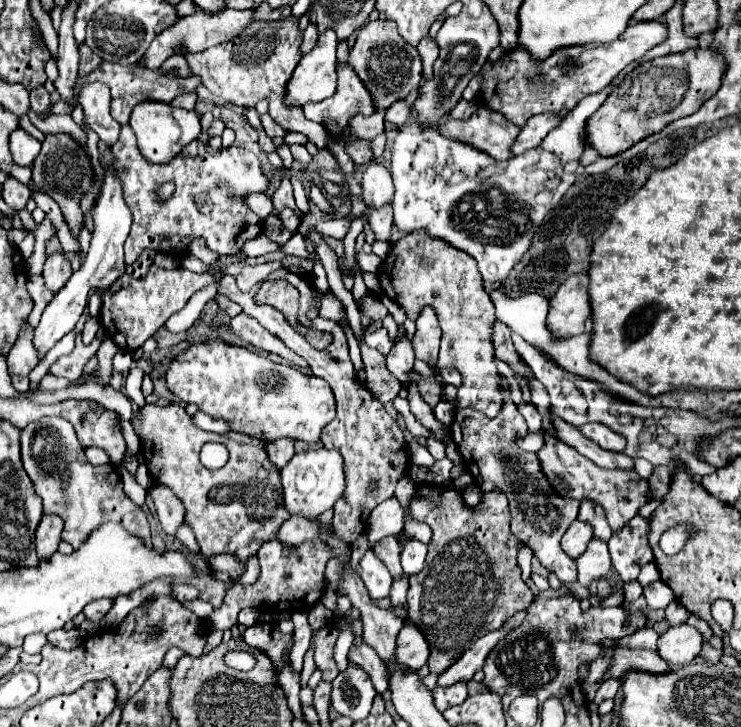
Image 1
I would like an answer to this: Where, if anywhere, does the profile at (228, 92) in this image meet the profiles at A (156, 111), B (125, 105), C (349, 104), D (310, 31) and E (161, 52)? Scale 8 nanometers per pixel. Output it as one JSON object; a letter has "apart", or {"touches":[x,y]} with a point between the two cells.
{"A":"apart","B":{"touches":[198,76]},"C":{"touches":[316,121]},"D":{"touches":[301,44]},"E":{"touches":[221,42]}}

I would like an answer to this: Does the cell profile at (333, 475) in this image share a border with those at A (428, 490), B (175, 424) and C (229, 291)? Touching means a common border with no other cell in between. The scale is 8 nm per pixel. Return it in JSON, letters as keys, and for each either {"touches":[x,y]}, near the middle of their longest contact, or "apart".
{"A":"apart","B":{"touches":[282,492]},"C":{"touches":[343,472]}}

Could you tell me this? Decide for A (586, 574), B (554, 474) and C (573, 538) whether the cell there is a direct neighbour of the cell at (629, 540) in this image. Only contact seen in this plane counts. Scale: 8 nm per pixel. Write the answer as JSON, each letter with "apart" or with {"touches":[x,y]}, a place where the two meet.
{"A":{"touches":[610,559]},"B":{"touches":[625,524]},"C":"apart"}

